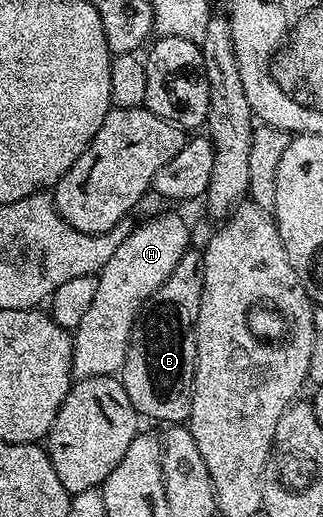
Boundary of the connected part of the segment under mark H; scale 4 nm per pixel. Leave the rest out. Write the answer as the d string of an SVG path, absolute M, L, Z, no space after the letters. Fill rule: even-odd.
M160 213L133 228L132 233L114 251L114 256L98 274L98 291L90 311L72 333L72 375L81 377L111 377L124 368L128 340L145 303L170 279L178 259L190 248L188 225L176 213Z

